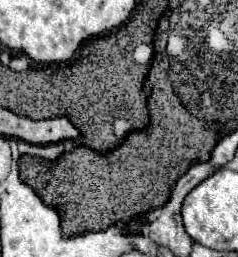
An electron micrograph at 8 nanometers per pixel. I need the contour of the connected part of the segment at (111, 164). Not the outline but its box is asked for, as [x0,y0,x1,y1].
[19,16,219,238]

